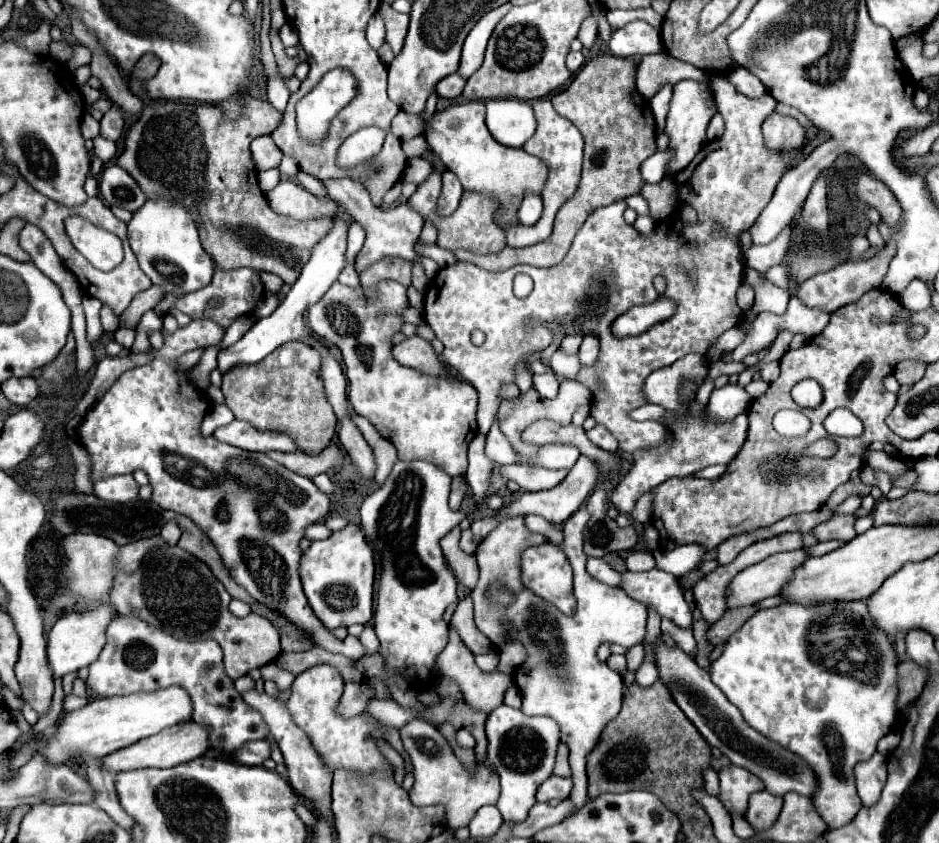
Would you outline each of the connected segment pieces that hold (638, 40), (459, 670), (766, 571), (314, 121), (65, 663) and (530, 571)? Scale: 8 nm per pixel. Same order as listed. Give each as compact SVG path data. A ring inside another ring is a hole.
M634 20L612 34L610 50L614 56L620 56L620 58L658 54L662 50L660 28L654 28L642 20Z
M450 630L450 642L448 646L438 654L436 658L436 666L434 670L440 674L440 676L448 676L452 680L458 682L458 686L462 688L464 692L464 700L468 702L468 706L472 710L478 710L478 712L484 712L484 714L490 714L494 708L498 708L504 700L504 692L514 684L514 676L505 674L504 672L482 672L476 662L474 662L474 654L462 644L462 640L458 638L458 634L454 630Z
M800 548L774 554L764 562L742 570L730 584L728 608L756 604L768 596L780 594L782 588L794 578L794 570L802 566L808 558L808 550Z
M334 68L322 80L318 90L306 94L298 106L298 130L308 142L320 142L330 120L358 94L357 80L350 70ZM328 120L328 122L322 122Z
M100 604L96 610L66 614L54 624L48 634L48 662L56 678L76 672L82 666L90 666L100 656L106 644L106 628L110 626L114 614L116 610L110 604Z
M544 542L544 546L530 546L522 552L522 584L532 590L536 596L540 596L542 600L554 604L556 608L560 608L564 614L572 614L574 612L574 596L572 596L572 568L570 562L566 558L566 554L550 544Z

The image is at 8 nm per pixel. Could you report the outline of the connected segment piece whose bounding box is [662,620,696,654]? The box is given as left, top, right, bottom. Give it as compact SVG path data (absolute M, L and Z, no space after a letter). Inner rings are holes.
M662 620L662 632L664 632L664 634L670 634L670 636L674 638L674 642L676 642L684 652L688 652L688 654L694 654L694 652L696 652L696 640L694 640L690 628L684 630L684 628L676 626L674 622Z

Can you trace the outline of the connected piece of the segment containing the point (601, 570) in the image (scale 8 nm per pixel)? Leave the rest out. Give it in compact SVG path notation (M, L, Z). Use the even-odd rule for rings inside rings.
M588 558L586 568L592 574L592 578L596 578L598 582L604 582L608 586L618 586L620 584L620 574L616 570L612 570L602 558Z

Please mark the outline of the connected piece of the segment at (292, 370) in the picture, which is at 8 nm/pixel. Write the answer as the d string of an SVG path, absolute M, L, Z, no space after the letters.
M286 342L278 346L270 358L264 358L254 366L234 366L234 370L228 370L222 376L222 392L226 406L238 420L250 422L258 430L288 434L306 454L320 454L334 436L336 418L324 396L320 354L302 342Z

